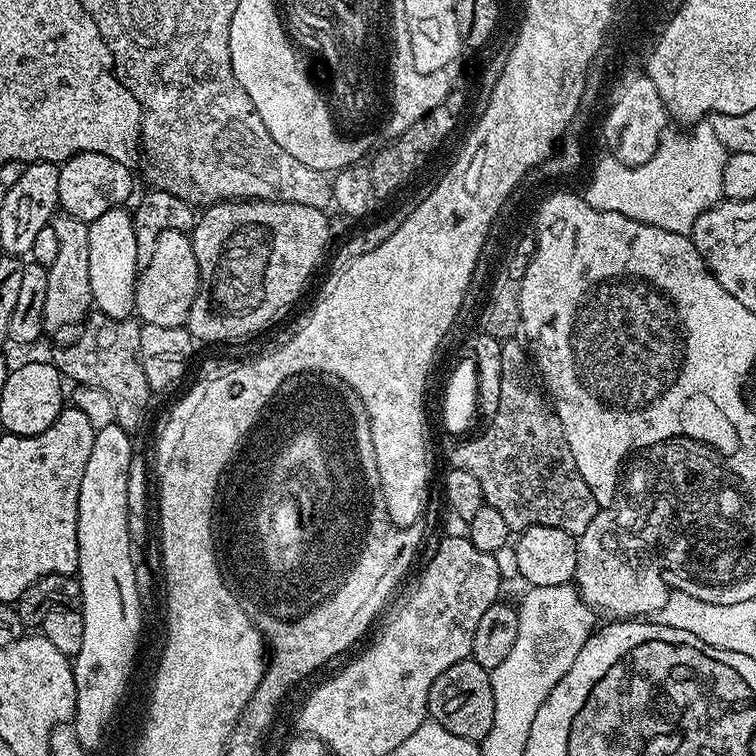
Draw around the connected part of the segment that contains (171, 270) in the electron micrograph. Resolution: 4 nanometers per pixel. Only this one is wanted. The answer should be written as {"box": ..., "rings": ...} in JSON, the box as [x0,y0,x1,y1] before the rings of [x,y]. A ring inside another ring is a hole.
{"box":[135,230,200,328],"rings":[[[166,230],[156,236],[150,262],[139,269],[135,315],[150,326],[183,328],[187,325],[190,306],[194,306],[199,289],[200,271],[198,258],[194,258],[191,235],[178,230]]]}

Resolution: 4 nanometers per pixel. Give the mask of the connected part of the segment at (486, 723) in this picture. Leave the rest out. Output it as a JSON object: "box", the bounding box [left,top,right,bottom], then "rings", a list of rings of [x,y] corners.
{"box":[428,658,494,742],"rings":[[[469,658],[454,662],[450,670],[442,670],[442,674],[434,678],[434,686],[430,686],[428,716],[459,738],[475,742],[484,740],[486,734],[490,734],[490,722],[494,720],[494,690],[489,669]]]}

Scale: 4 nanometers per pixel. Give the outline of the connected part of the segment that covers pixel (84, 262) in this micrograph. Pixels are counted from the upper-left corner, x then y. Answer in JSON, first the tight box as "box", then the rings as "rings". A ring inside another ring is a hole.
{"box":[44,214,93,333],"rings":[[[67,214],[53,215],[52,229],[58,238],[58,255],[48,269],[46,278],[46,310],[44,326],[49,333],[63,328],[75,329],[93,307],[90,290],[90,230],[85,221]]]}

